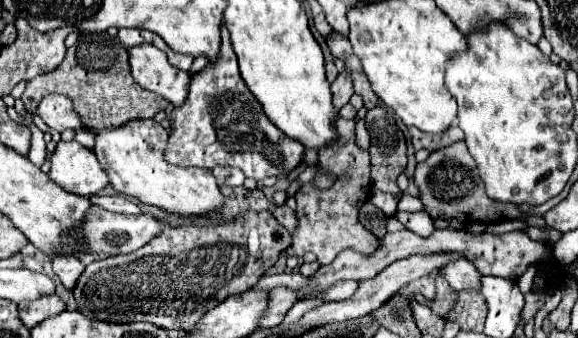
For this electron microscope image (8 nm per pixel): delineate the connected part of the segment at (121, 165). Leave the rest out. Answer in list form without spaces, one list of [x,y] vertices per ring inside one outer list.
[[[155,119],[127,121],[117,129],[93,129],[91,133],[95,135],[95,155],[117,193],[179,215],[201,215],[221,207],[223,195],[211,171],[201,167],[177,167],[165,161],[163,153],[169,133]]]

